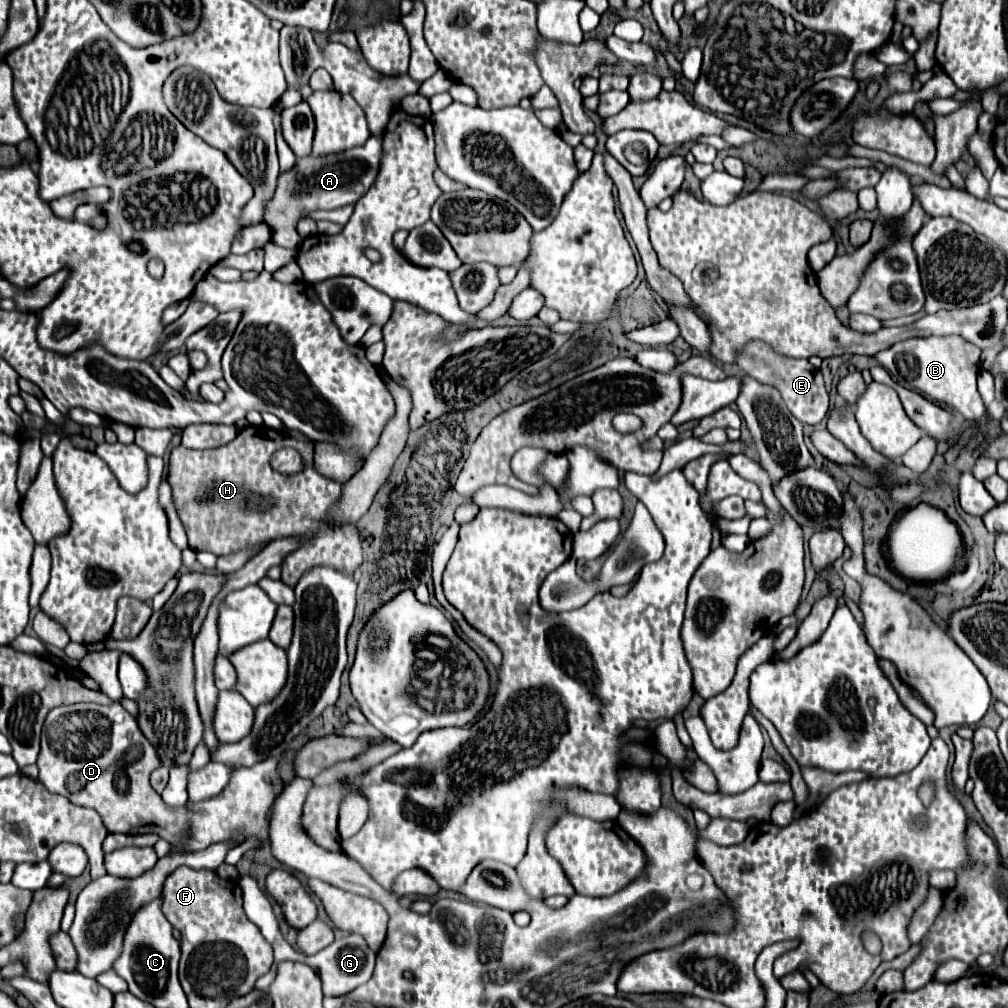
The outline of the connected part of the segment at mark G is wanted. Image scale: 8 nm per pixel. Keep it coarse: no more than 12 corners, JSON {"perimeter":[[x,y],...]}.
{"perimeter":[[361,935],[335,939],[305,959],[323,995],[347,995],[373,975]]}

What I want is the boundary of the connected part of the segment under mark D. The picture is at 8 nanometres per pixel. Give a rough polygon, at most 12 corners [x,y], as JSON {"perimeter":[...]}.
{"perimeter":[[138,705],[51,709],[39,781],[109,833],[191,853],[269,833],[283,789],[265,759],[213,799],[169,807]]}

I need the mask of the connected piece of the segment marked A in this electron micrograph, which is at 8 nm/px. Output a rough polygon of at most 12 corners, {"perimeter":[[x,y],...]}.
{"perimeter":[[381,137],[307,155],[279,175],[265,225],[297,249],[309,211],[357,203],[373,185]]}

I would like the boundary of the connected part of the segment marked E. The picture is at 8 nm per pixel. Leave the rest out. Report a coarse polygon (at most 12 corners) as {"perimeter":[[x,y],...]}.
{"perimeter":[[751,341],[737,365],[775,385],[789,411],[817,425],[829,411],[823,375],[805,359]]}

